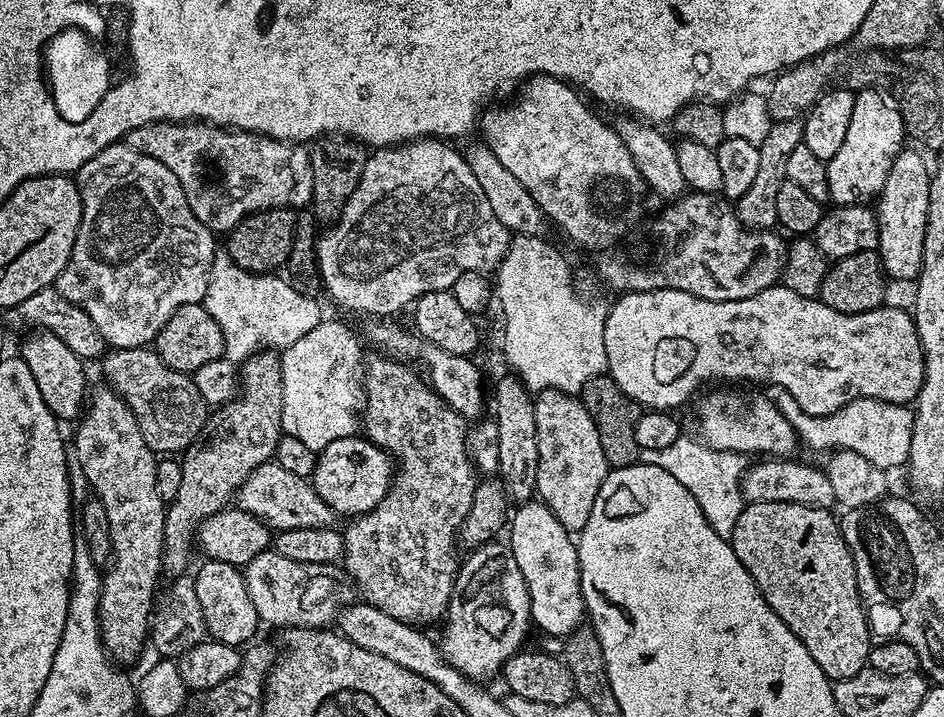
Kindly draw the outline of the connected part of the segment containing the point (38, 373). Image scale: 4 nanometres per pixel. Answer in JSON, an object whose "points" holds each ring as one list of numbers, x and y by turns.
{"points":[[32,330,25,336,28,337,25,338,24,345,18,349,18,355,26,362,26,366,30,366,30,372,34,374,34,382,38,382,38,391,42,394,42,402,46,402,46,406,50,406,50,410,57,420,67,422,67,420,73,419,72,421,75,421,83,413,86,407,86,397,90,392,88,376,84,373,85,361,80,360,78,354,74,354,74,350,70,350,70,346,66,346,66,342,62,342,62,338,54,338,54,334]]}

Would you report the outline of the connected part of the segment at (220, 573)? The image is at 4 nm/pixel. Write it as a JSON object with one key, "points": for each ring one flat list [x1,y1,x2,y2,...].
{"points":[[205,559,203,563,194,572,194,579,207,635,235,648,247,645,255,637,252,635,256,627,261,627,262,621,258,618,258,610,254,610,254,602,250,602,250,590,246,590,243,571,237,565,217,560]]}

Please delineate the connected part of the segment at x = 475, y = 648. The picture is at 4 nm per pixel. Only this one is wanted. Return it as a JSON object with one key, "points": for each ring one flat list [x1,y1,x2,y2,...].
{"points":[[489,542,471,549,467,553,468,561,461,563,456,577,455,591,460,596,460,604,453,603,447,613,448,625,444,628,442,651,444,659,450,666,457,668,463,676,477,682,488,682,492,675,499,673,507,660,515,656,525,647,524,639,528,631,533,631,530,594,526,590,526,578,522,578,522,570,518,570,518,562,514,562,514,554,507,543]]}

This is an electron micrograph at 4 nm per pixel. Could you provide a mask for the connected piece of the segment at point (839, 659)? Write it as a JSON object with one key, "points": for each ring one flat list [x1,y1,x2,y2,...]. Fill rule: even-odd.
{"points":[[794,502,745,503,734,522,730,543,738,562,746,566,750,578,758,586,762,598,790,626,797,638,810,650,810,655,818,666,835,682,854,678,866,667,868,653,874,647,874,637,868,627,868,614,864,611,864,601,860,599,858,578,854,570,852,551,840,533,839,519,826,508,811,508]]}

